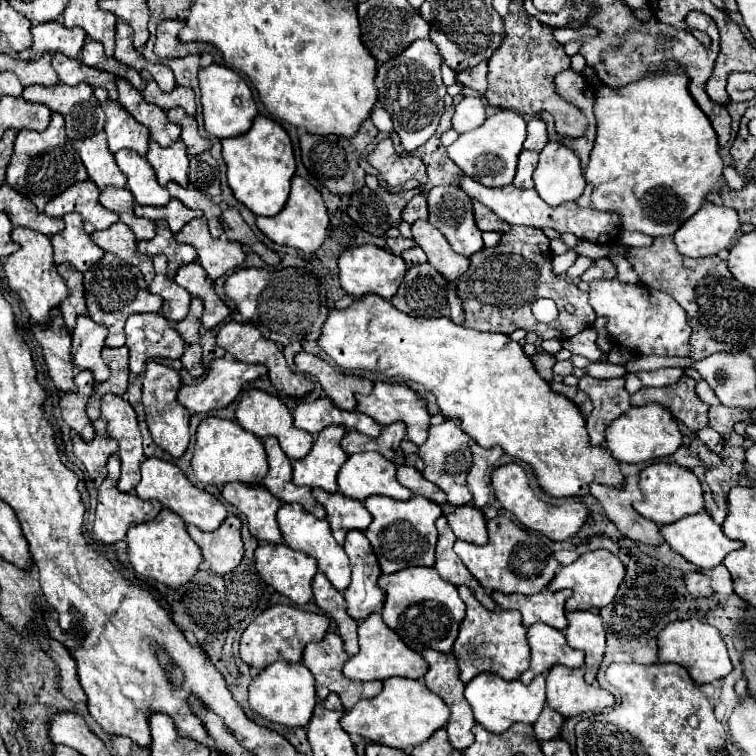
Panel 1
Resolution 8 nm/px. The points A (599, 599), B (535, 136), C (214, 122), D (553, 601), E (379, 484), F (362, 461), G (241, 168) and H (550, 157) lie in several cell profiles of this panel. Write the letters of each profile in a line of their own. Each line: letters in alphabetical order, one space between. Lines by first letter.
A
B
C
D
E F
G
H

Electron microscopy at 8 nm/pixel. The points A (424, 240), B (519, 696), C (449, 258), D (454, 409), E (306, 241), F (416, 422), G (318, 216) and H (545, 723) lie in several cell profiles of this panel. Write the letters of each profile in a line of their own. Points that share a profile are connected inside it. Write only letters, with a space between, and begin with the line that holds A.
A C
B
D
E G
F
H

